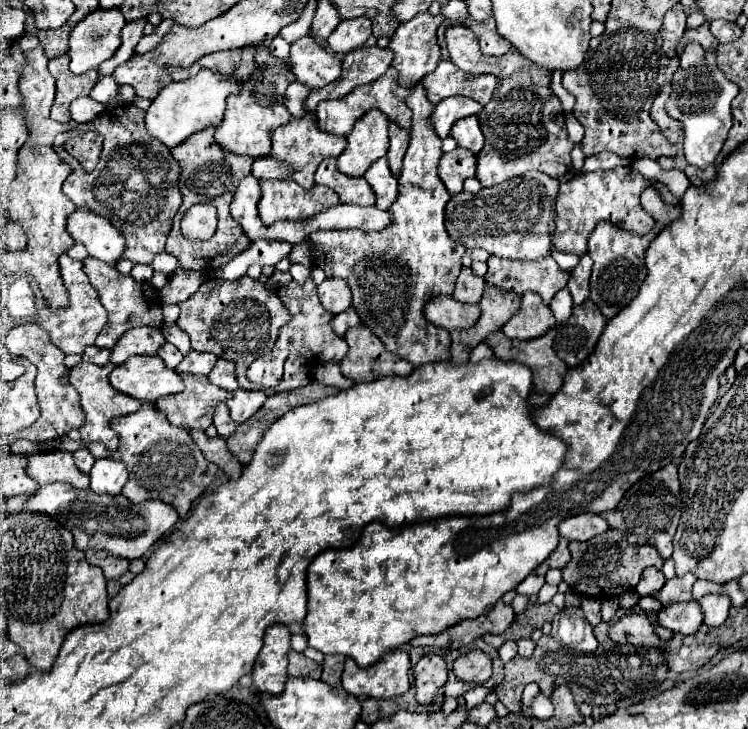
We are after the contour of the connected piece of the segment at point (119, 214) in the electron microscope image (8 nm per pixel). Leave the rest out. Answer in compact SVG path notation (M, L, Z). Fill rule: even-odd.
M135 104L107 108L89 126L105 138L99 166L95 172L83 174L73 158L71 174L63 182L63 192L75 206L87 204L93 212L109 218L109 222L125 236L127 246L121 258L131 260L133 264L151 264L153 256L165 250L171 220L181 206L181 192L177 186L181 168L167 146L147 134L143 118L145 110Z

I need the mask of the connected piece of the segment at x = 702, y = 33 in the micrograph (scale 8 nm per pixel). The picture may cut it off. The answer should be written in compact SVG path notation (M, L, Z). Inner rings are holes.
M701 24L699 28L691 30L691 42L699 42L701 46L713 48L713 50L715 50L715 46L717 46L717 40L715 40L715 36L711 34L709 24Z

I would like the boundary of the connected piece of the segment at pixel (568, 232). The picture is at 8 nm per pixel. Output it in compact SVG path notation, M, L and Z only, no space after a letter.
M621 166L613 170L597 170L577 174L573 180L561 184L555 198L557 230L553 234L553 244L559 252L583 256L587 252L587 240L599 222L611 222L619 228L631 230L635 234L647 234L653 228L653 218L639 206L639 194L649 186L635 168Z

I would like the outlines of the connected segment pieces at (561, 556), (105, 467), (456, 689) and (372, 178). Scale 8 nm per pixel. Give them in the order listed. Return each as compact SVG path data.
M561 538L557 550L555 550L539 568L535 568L535 574L541 574L541 576L543 576L543 574L545 574L547 570L551 570L551 568L563 568L563 566L567 566L569 560L571 560L569 540L567 540L567 538Z
M99 458L99 460L95 460L89 476L91 476L91 490L93 492L117 496L117 494L121 494L125 482L129 478L129 472L121 460Z
M449 674L447 684L445 684L443 692L439 692L439 696L461 696L461 694L465 694L465 690L467 690L467 682L461 682L453 674Z
M381 158L379 162L375 162L363 178L369 182L369 186L377 194L377 204L375 206L381 208L381 210L389 210L391 204L395 202L399 190L397 190L397 178L389 170L387 158Z

